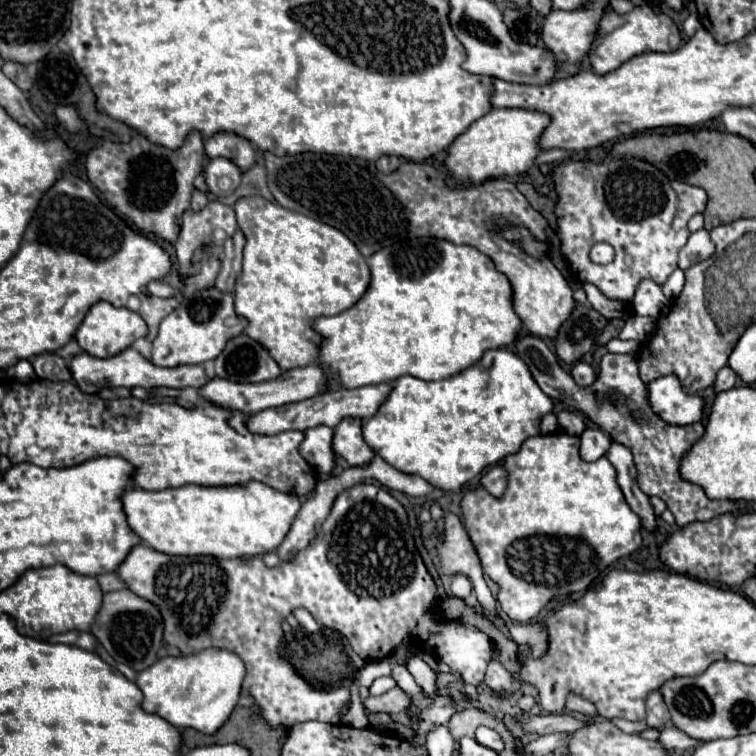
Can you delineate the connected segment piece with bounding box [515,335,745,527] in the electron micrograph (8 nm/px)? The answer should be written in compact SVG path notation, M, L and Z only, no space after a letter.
M521 335L515 341L517 355L527 363L533 379L541 387L543 393L547 393L553 399L559 399L567 403L569 407L583 411L593 423L599 425L601 431L609 433L613 441L625 445L633 453L633 461L637 467L637 483L639 489L645 495L657 495L661 497L669 511L675 515L675 521L679 527L693 523L693 521L709 521L721 513L743 509L745 503L733 503L733 501L713 501L705 495L705 491L679 475L679 463L681 455L691 449L691 445L703 435L705 427L701 423L691 423L685 427L679 425L667 425L661 421L647 403L647 387L639 379L639 367L633 355L615 355L607 353L601 359L599 377L591 387L579 387L571 373L567 373L561 365L555 353L549 351L549 347L535 335Z

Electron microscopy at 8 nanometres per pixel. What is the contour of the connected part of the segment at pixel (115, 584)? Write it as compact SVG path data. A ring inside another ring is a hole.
M105 573L105 575L99 575L97 577L99 581L99 587L103 593L109 593L109 591L117 591L121 587L125 587L125 583L115 575L115 573Z

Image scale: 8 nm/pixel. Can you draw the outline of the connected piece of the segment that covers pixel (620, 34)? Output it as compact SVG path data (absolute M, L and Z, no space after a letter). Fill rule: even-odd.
M639 5L625 15L607 11L599 21L599 29L595 35L595 43L593 43L589 61L591 61L593 73L607 75L635 55L641 55L647 51L675 51L679 47L679 43L681 43L681 35L679 35L679 29L675 27L675 23L667 15L655 13L649 5Z

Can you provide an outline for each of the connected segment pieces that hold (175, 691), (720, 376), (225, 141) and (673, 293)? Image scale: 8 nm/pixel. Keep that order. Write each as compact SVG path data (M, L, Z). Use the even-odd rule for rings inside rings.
M205 649L191 657L165 657L149 669L141 671L135 685L143 693L143 711L155 713L177 729L195 729L199 733L215 733L231 715L239 701L241 683L245 677L243 661L223 649Z
M723 367L723 369L717 373L717 379L715 379L715 393L733 389L733 387L735 387L735 381L737 381L735 371L729 369L729 367Z
M217 133L205 139L205 155L209 159L225 157L231 163L235 163L241 171L247 171L255 163L253 145L247 139L237 137L233 133Z
M681 269L673 271L671 277L669 277L669 279L665 281L665 285L663 285L665 297L667 297L667 299L675 299L675 297L681 293L683 285L685 285L685 273L683 273Z

